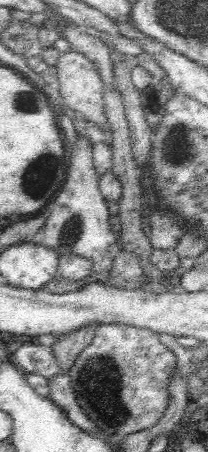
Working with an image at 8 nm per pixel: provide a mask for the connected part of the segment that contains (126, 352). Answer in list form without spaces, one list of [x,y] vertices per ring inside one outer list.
[[[123,324],[98,326],[91,345],[87,346],[75,365],[67,373],[79,407],[99,432],[109,436],[127,436],[147,430],[163,418],[167,405],[171,402],[169,384],[171,375],[177,368],[176,356],[159,341],[159,335],[143,329],[130,328]]]

